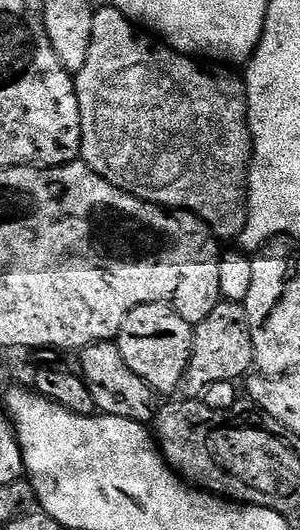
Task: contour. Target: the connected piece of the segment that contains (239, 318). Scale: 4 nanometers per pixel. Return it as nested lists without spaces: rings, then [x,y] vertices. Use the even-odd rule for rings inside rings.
[[[219,302],[213,313],[205,317],[205,321],[194,324],[193,330],[195,340],[185,380],[185,391],[191,394],[188,396],[202,396],[204,388],[213,385],[214,382],[235,383],[239,378],[242,380],[248,374],[246,371],[255,367],[251,326],[243,303]]]

